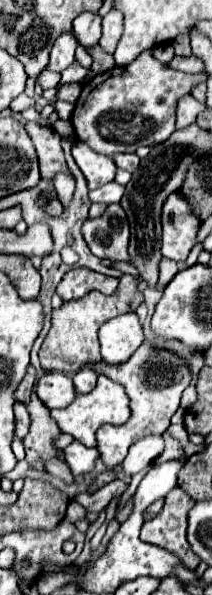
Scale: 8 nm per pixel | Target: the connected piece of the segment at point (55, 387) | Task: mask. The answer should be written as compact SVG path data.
M53 372L39 378L37 396L47 408L67 408L75 400L75 386L71 376Z

